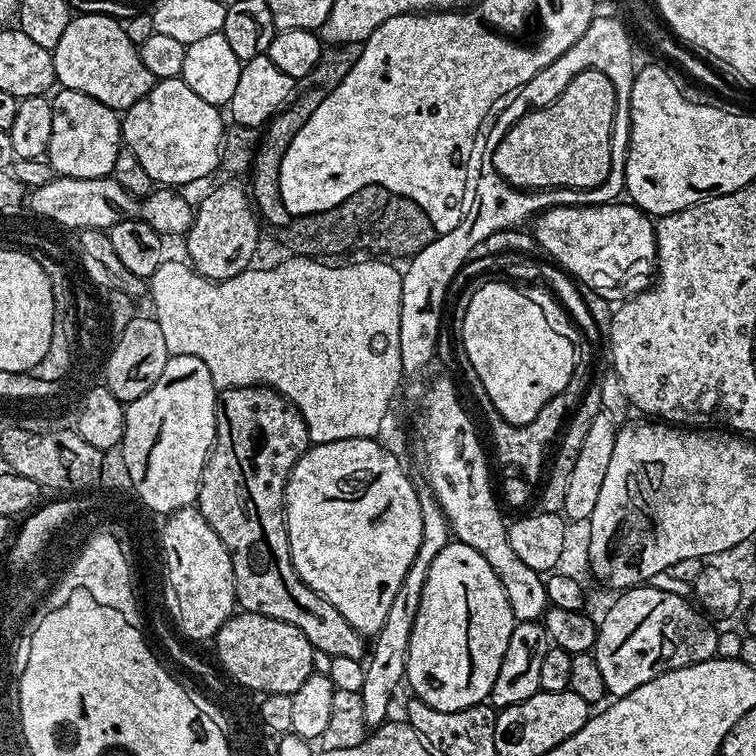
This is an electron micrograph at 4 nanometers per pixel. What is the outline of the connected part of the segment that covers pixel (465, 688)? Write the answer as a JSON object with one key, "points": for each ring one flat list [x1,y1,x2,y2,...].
{"points":[[449,542,442,550,438,550,438,558,434,558,434,562,430,562,430,570,426,574,426,586,422,586,422,602,418,606,418,618,414,618,414,630,410,632,406,684,407,687,412,687,411,695,434,710,446,710,447,712,483,705,491,697,494,678,498,678,498,670,502,666,502,658,506,654,510,634,515,630,517,623,518,621,512,616,510,602,506,602,506,590,502,590,502,582,498,578,498,574,494,574,490,562,486,562,486,558,482,558,482,554,478,554,478,550,474,550,474,546]]}

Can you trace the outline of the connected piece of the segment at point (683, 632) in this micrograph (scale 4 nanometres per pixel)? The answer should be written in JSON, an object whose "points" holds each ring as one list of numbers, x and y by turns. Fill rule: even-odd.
{"points":[[649,586,621,591,596,630,594,655,608,696,625,696,670,670,713,659,720,632,711,623,695,603,678,594]]}

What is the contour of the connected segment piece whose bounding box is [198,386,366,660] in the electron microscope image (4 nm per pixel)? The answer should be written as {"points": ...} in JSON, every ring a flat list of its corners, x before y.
{"points":[[263,386,223,389,216,406,216,441,212,443,212,453,202,470,198,507,206,522,210,522,214,534,218,534,228,548,236,579,236,603,243,611,298,626,313,649,317,653,325,652,325,657,360,660,366,652,365,637,354,630,354,626,350,626,326,598,300,580,290,554,288,527,284,521,284,487,293,466,309,447,308,424,283,394]]}

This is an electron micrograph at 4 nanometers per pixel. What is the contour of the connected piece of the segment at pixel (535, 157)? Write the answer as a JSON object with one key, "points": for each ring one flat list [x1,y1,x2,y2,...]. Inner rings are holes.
{"points":[[586,69,571,78,562,94,544,108,536,108,535,115,528,116,506,135,500,152,496,152,497,171,502,177,517,185,521,195,550,192,596,192,608,184,612,176,613,139,617,116,618,94,614,94,614,82,599,70]]}

